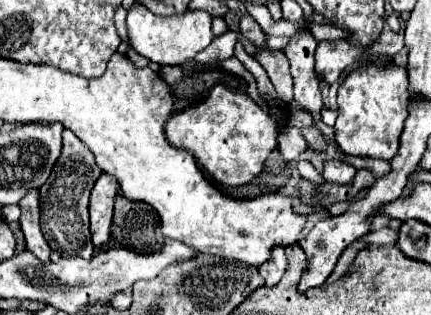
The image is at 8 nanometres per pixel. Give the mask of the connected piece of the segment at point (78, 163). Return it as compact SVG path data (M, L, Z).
M69 129L63 131L63 163L55 163L47 183L41 193L41 231L61 257L83 257L91 259L95 255L95 247L91 243L91 229L89 229L89 195L91 187L99 179L103 171L97 167L91 151L71 133Z

